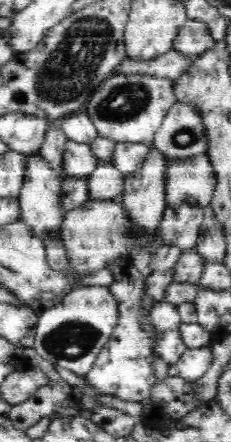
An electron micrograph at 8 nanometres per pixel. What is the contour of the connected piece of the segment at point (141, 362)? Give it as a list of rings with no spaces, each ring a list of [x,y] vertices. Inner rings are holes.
[[[132,261],[116,263],[109,269],[116,276],[116,283],[110,290],[120,302],[120,323],[114,329],[108,345],[98,355],[94,368],[85,377],[105,395],[142,403],[150,397],[155,381],[150,366],[151,343],[147,337],[147,330],[143,329],[142,319],[139,318],[139,297],[144,289],[144,279]]]

